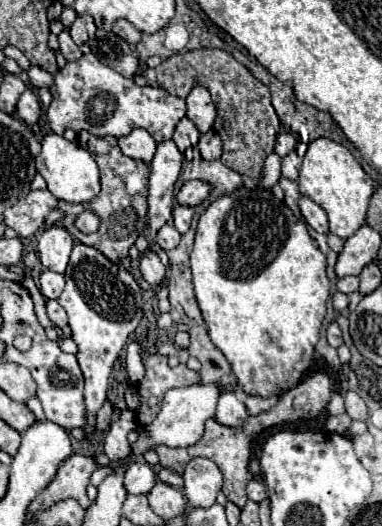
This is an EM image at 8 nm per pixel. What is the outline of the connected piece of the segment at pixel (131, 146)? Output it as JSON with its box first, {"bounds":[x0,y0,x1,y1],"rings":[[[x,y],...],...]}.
{"bounds":[119,129,155,163],"rings":[[[133,129],[129,135],[119,139],[119,149],[127,157],[149,163],[155,153],[155,139],[145,129]]]}

